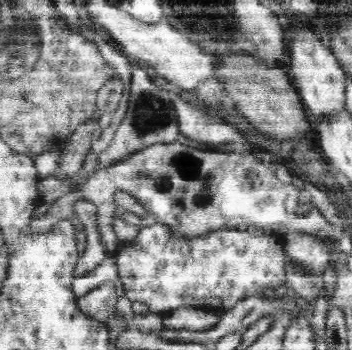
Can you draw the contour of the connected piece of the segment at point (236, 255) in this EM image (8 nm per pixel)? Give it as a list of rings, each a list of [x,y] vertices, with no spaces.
[[[147,221],[140,228],[138,236],[116,252],[115,263],[120,279],[125,286],[125,296],[130,301],[146,303],[150,312],[166,315],[173,309],[198,306],[225,313],[232,311],[243,299],[266,292],[281,290],[288,284],[286,276],[286,251],[277,238],[272,236],[252,236],[246,228],[216,228],[210,232],[198,232],[189,236],[186,232],[177,232],[169,224]]]

